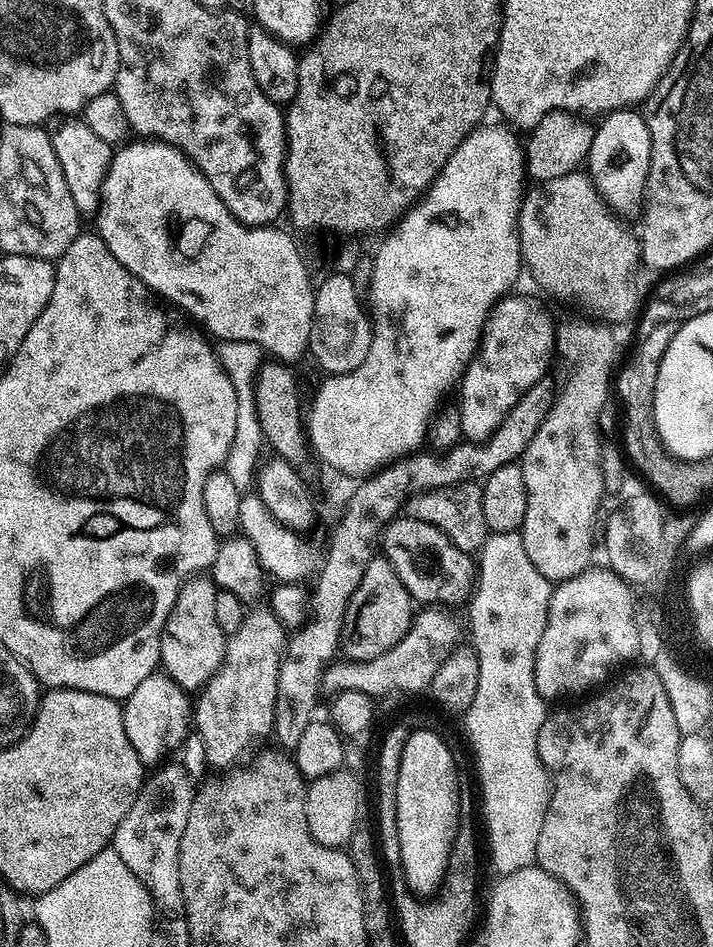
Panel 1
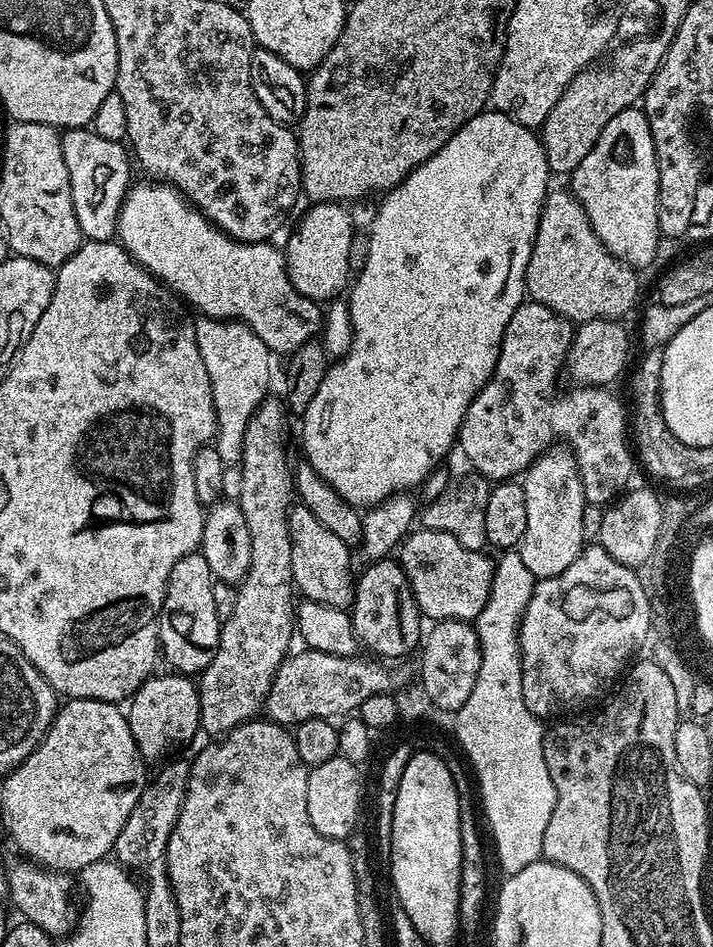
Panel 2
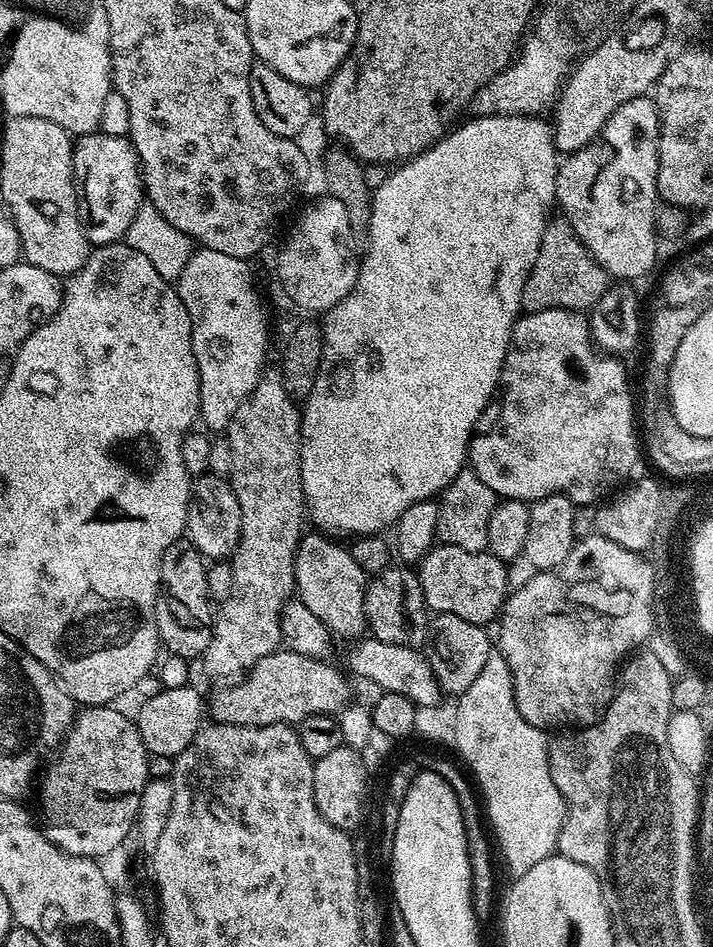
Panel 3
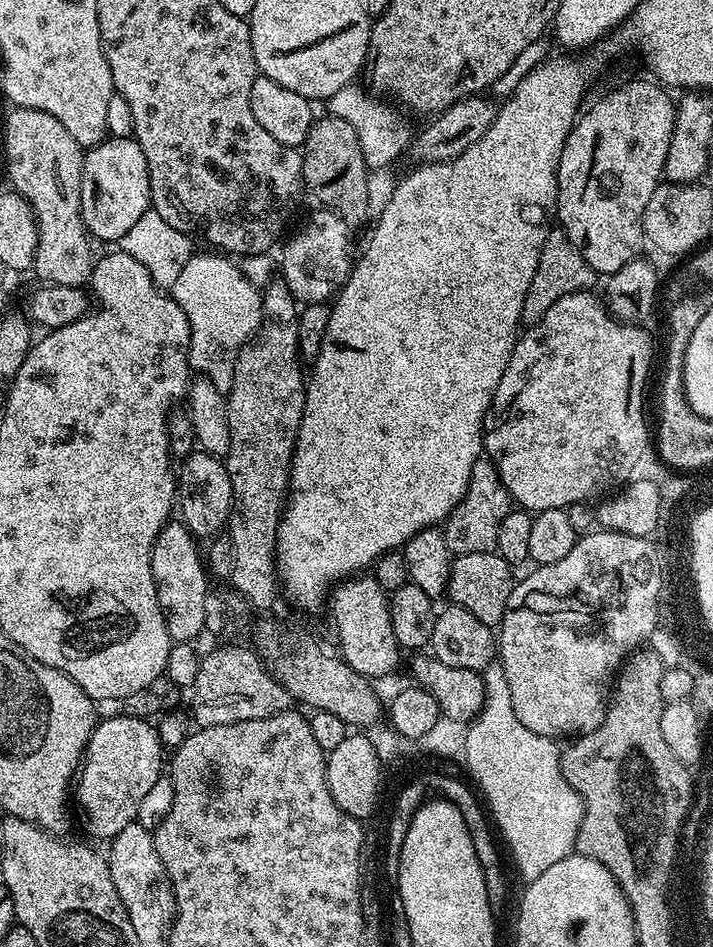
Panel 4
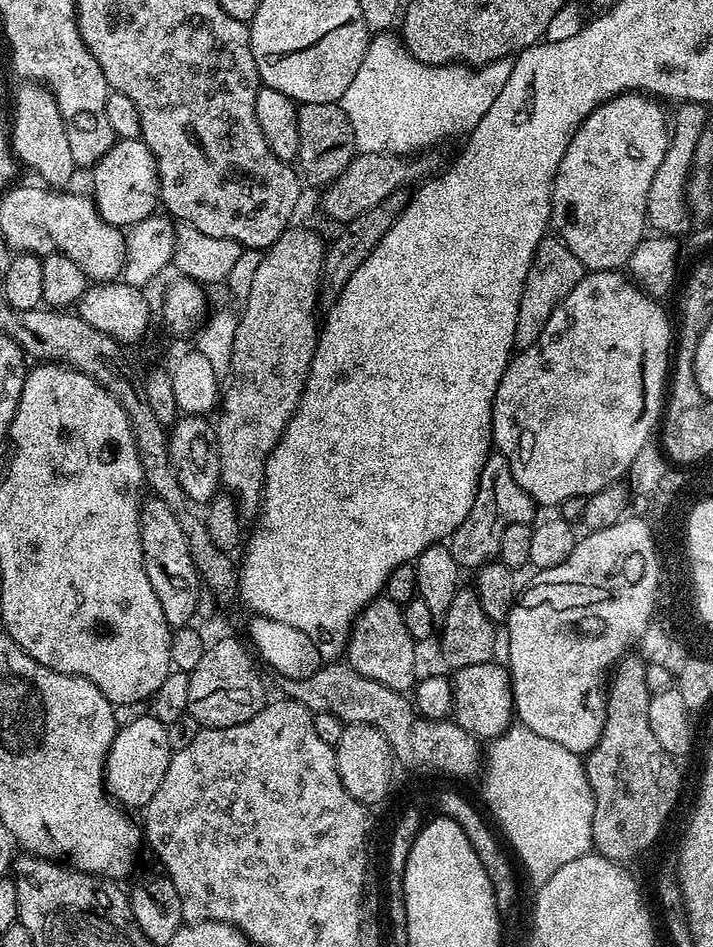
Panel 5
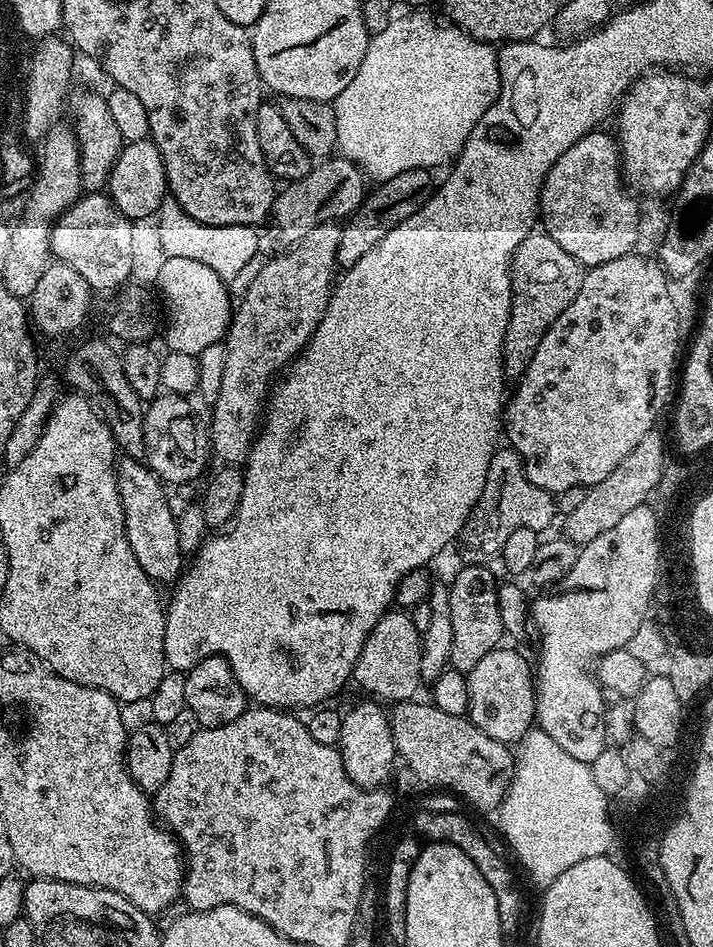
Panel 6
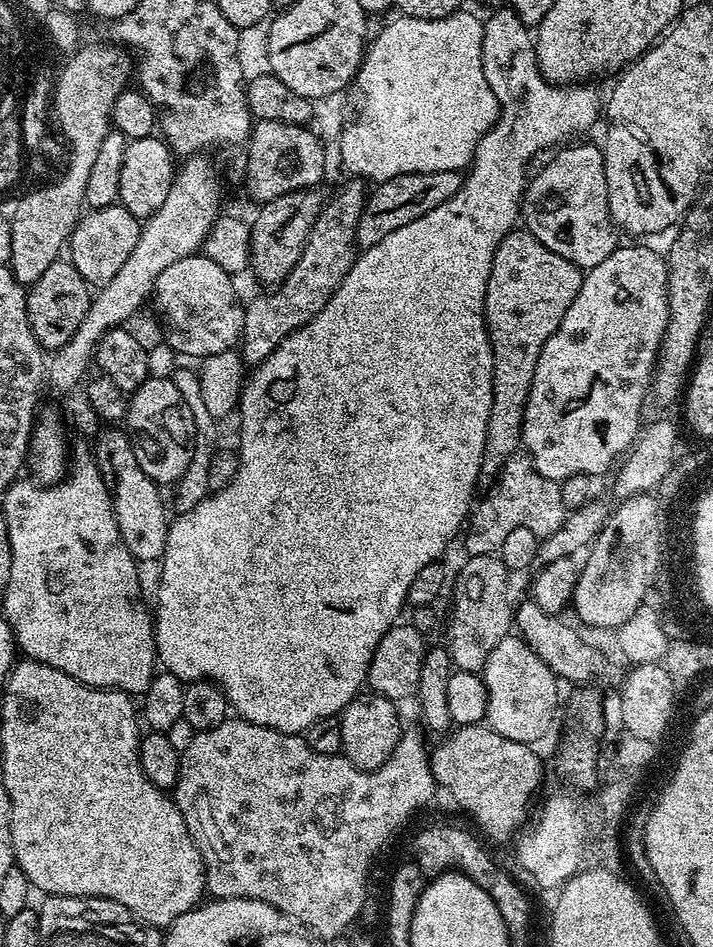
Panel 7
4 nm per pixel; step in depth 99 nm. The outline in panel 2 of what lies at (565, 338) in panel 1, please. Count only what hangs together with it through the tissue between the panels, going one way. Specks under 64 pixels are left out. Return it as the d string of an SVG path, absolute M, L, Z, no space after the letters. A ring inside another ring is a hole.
M549 447L537 456L522 476L526 494L526 534L518 551L530 573L542 580L562 574L586 547L582 536L582 512L586 501L580 469L575 455L567 447L560 447Z

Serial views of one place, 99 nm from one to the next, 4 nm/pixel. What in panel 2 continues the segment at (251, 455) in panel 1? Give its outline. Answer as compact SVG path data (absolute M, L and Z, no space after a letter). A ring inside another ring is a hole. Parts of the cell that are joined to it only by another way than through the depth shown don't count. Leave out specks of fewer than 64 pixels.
M200 318L195 321L198 354L202 354L202 362L206 366L206 374L210 374L210 390L214 398L216 411L216 439L214 446L222 457L225 466L239 465L246 438L246 426L250 418L258 410L260 403L269 395L268 383L272 380L273 353L269 352L266 342L254 334L254 330L241 320L214 320Z

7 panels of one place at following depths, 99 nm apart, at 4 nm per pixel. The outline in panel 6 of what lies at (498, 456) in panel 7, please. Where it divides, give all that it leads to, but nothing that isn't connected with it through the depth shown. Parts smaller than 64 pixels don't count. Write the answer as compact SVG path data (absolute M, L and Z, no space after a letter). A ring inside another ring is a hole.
M534 230L522 238L518 250L512 256L512 305L504 339L504 375L509 381L519 381L524 375L546 330L550 330L558 314L562 314L562 310L574 302L584 281L584 274L582 265L573 256L566 254L566 250L562 250L562 246L558 246L558 242L554 242L548 232Z

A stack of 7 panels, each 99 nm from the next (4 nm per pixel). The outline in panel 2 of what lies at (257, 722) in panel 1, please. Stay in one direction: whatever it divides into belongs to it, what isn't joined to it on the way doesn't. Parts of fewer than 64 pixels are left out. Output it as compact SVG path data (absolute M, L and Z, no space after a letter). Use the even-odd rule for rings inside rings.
M265 398L255 414L250 418L250 422L246 426L246 438L244 439L244 449L242 450L242 458L238 465L242 474L242 498L239 500L239 506L242 514L246 518L246 526L250 530L250 570L246 574L246 578L241 580L236 588L236 601L234 602L234 614L230 614L228 620L223 621L220 626L220 648L214 654L214 658L210 662L210 666L206 666L204 671L199 673L198 687L200 693L200 728L205 732L208 731L212 738L219 738L227 734L230 730L234 730L239 724L245 724L248 720L257 719L261 715L262 709L265 707L268 699L268 691L274 682L277 670L280 669L280 663L289 655L288 647L292 644L292 636L294 640L294 599L292 600L292 592L294 596L294 585L292 582L292 567L290 566L290 526L288 525L288 511L294 507L294 468L290 463L288 465L288 448L284 443L288 440L288 420L289 413L286 411L285 401L278 398Z

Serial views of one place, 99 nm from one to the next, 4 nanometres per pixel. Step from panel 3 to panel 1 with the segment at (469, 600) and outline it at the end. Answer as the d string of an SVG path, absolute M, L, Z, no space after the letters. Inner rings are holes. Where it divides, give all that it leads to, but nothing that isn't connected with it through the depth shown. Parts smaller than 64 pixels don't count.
M407 514L391 520L384 528L382 556L394 566L402 586L420 606L448 606L444 604L469 603L475 589L478 564L469 553L458 550L442 530L430 526L430 522L418 522Z

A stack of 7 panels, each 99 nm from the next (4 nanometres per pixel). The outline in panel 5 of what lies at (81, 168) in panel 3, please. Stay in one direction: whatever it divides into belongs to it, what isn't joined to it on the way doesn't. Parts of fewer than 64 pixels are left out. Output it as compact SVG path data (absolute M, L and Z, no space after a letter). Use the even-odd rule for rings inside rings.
M117 140L90 169L90 195L98 214L115 228L127 230L157 211L160 204L160 179L154 154L144 140Z

